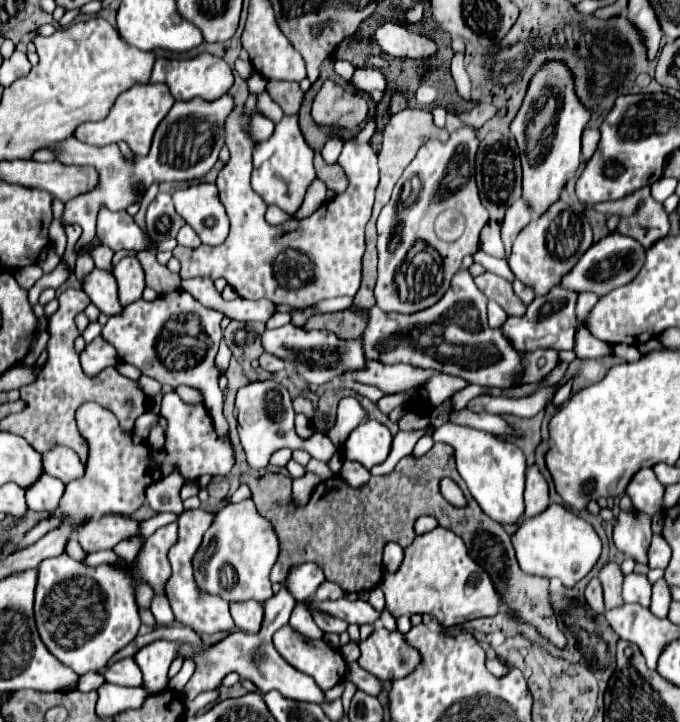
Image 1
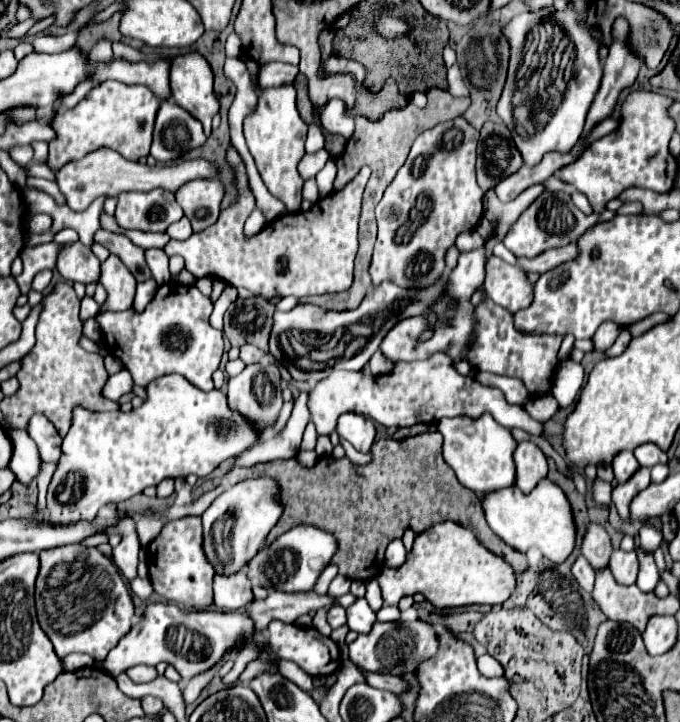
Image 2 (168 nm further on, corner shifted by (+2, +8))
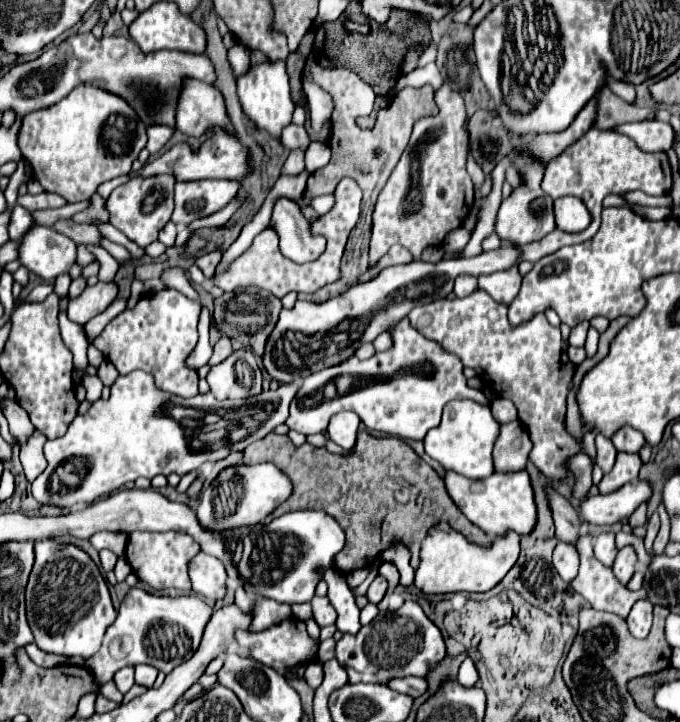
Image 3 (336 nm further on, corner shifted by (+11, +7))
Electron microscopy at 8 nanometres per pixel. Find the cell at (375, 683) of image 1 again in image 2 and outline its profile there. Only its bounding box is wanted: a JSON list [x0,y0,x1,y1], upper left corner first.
[363,671,407,693]

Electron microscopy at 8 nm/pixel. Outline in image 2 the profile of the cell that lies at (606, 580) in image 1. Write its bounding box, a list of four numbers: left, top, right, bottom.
[581,523,613,573]

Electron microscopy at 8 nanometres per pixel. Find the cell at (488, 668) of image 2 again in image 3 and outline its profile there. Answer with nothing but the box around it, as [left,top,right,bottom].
[456,658,478,686]

